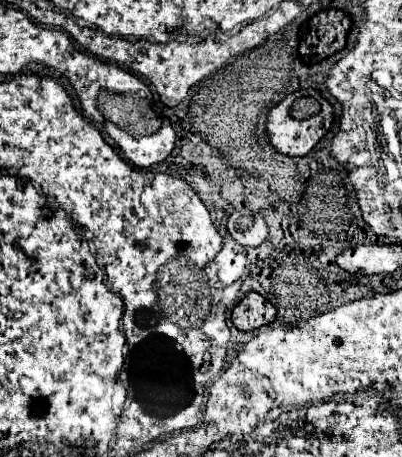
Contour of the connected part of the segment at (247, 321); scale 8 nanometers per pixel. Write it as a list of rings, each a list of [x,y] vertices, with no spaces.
[[[248,293],[232,311],[232,323],[240,331],[252,331],[276,319],[276,307],[260,293]]]

